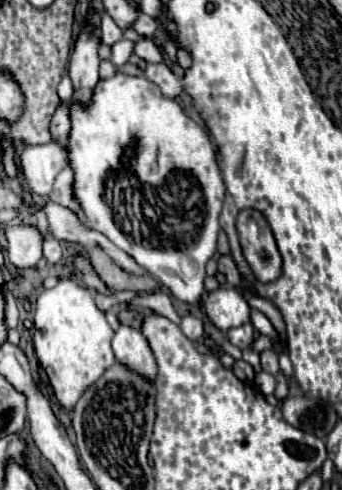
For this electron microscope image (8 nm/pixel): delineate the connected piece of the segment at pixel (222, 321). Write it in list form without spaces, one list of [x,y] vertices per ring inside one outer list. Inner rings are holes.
[[[219,287],[207,295],[205,309],[209,319],[221,331],[247,323],[251,315],[251,307],[243,299],[243,295],[235,289],[225,289],[225,287]]]

